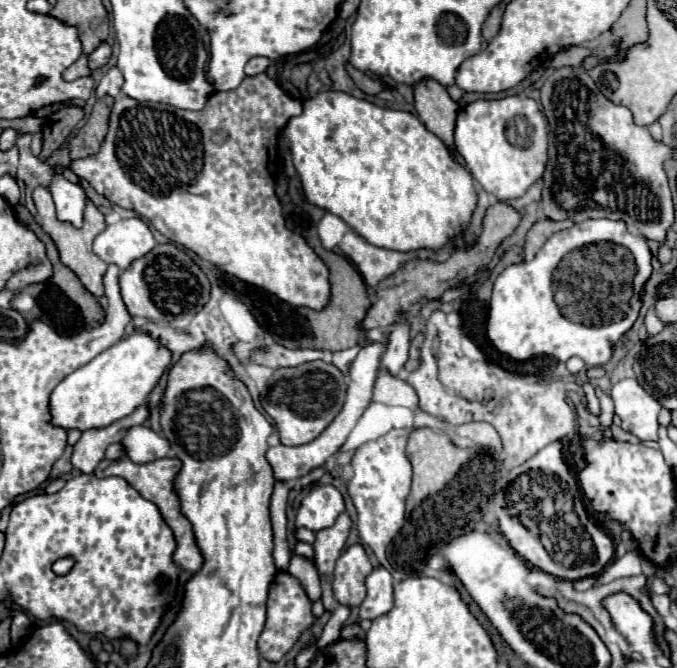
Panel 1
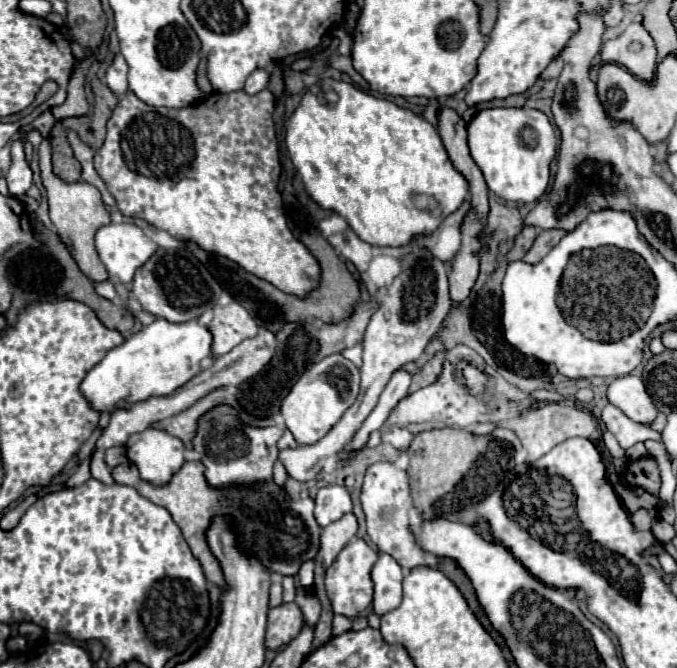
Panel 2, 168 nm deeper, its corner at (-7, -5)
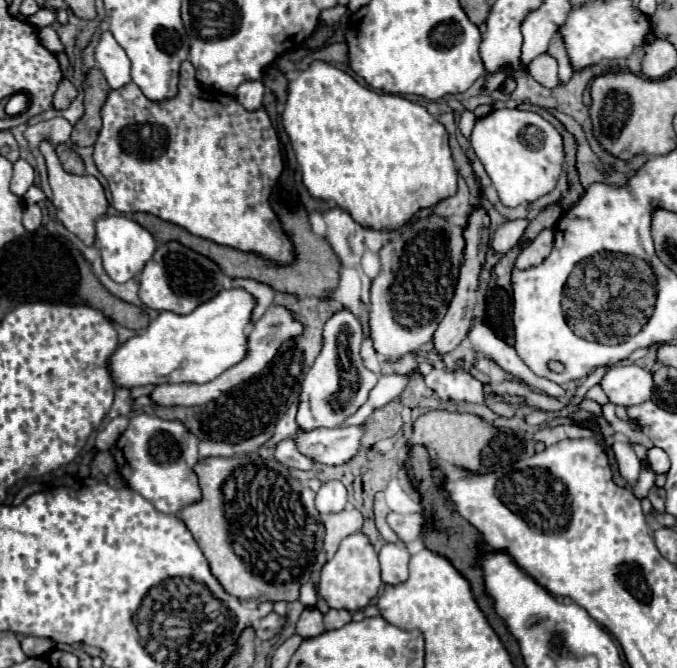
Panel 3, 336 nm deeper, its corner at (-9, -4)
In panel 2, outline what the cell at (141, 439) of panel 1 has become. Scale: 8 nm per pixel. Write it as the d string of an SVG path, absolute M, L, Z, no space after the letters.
M146 429L126 443L128 459L138 467L140 477L164 485L184 463L184 445L162 429Z

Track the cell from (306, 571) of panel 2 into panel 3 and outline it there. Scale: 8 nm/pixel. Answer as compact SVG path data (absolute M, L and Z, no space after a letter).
M312 582L304 584L304 588L300 590L300 602L302 602L304 608L312 608L316 604L316 592L314 592Z

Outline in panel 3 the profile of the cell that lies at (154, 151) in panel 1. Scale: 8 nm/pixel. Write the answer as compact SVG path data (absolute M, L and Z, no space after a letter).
M188 60L182 62L178 74L178 94L162 102L148 100L134 82L108 92L102 106L102 130L94 144L94 162L110 184L112 206L128 214L150 212L186 228L194 236L236 250L256 252L278 264L292 262L292 242L280 228L268 202L270 190L285 167L281 145L268 114L264 108L248 112L234 96L208 92L196 86L194 66Z

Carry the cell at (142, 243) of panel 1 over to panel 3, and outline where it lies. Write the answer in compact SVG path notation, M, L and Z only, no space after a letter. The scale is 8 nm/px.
M126 216L98 218L96 220L96 238L98 238L104 270L114 282L128 282L136 274L140 274L140 270L144 268L144 264L152 258L152 254L156 250L152 234L146 228L142 228L138 222L134 222Z

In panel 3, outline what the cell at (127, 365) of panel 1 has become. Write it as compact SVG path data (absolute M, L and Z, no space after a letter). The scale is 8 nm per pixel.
M244 288L218 292L212 300L200 304L190 314L160 312L148 328L122 344L110 358L114 384L134 388L144 384L210 382L248 354L248 330L256 298Z

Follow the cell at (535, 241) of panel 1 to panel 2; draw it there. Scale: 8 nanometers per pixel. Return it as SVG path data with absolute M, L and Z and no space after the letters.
M548 229L548 231L542 231L542 233L536 237L532 249L526 253L524 261L526 261L526 263L538 263L538 261L562 239L564 233L566 233L566 231L562 231L562 229Z

